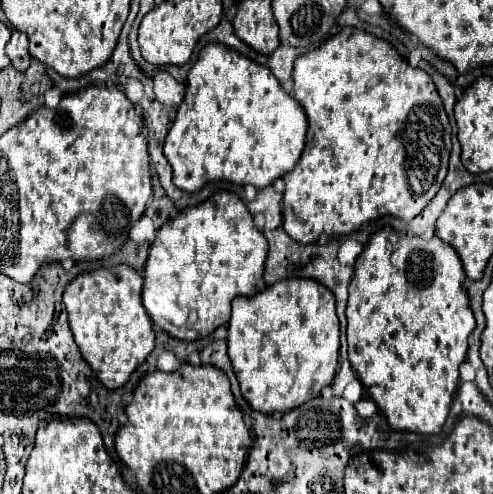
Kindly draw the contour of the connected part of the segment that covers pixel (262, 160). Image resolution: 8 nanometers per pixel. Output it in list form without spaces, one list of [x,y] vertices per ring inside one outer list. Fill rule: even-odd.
[[[208,43],[188,71],[186,95],[166,135],[164,155],[174,169],[174,185],[178,189],[194,193],[208,181],[218,179],[264,189],[296,165],[306,143],[306,129],[308,123],[302,105],[282,89],[266,65],[258,65],[222,43]]]

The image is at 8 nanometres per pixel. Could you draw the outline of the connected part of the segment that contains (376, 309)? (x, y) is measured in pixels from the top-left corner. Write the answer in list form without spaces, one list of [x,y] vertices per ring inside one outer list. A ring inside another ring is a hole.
[[[384,227],[378,233],[374,233],[368,241],[368,245],[364,247],[362,255],[356,259],[354,263],[354,277],[350,281],[350,297],[348,297],[348,309],[346,309],[347,327],[346,336],[348,342],[348,359],[352,363],[352,369],[356,371],[358,379],[362,381],[362,385],[368,389],[370,397],[374,399],[374,403],[378,405],[378,409],[386,415],[388,423],[392,429],[396,431],[412,431],[412,433],[440,433],[448,411],[450,411],[450,403],[452,397],[456,393],[458,387],[458,365],[464,361],[466,357],[466,349],[468,349],[468,337],[476,327],[472,309],[470,309],[470,299],[464,287],[464,269],[462,263],[458,259],[458,255],[454,253],[454,249],[450,245],[446,245],[440,237],[432,237],[430,241],[422,239],[422,237],[410,237],[410,235],[400,235],[398,231],[394,231],[392,227]]]

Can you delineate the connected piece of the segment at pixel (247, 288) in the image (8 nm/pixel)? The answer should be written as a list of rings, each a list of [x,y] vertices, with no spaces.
[[[216,191],[204,203],[184,209],[178,217],[170,219],[156,233],[154,243],[150,245],[146,271],[144,271],[144,291],[142,305],[150,319],[162,327],[172,337],[202,339],[214,333],[220,325],[226,325],[230,319],[230,303],[236,295],[252,297],[258,293],[258,281],[264,273],[264,261],[268,255],[266,237],[254,227],[252,215],[248,213],[242,199],[230,191]]]

